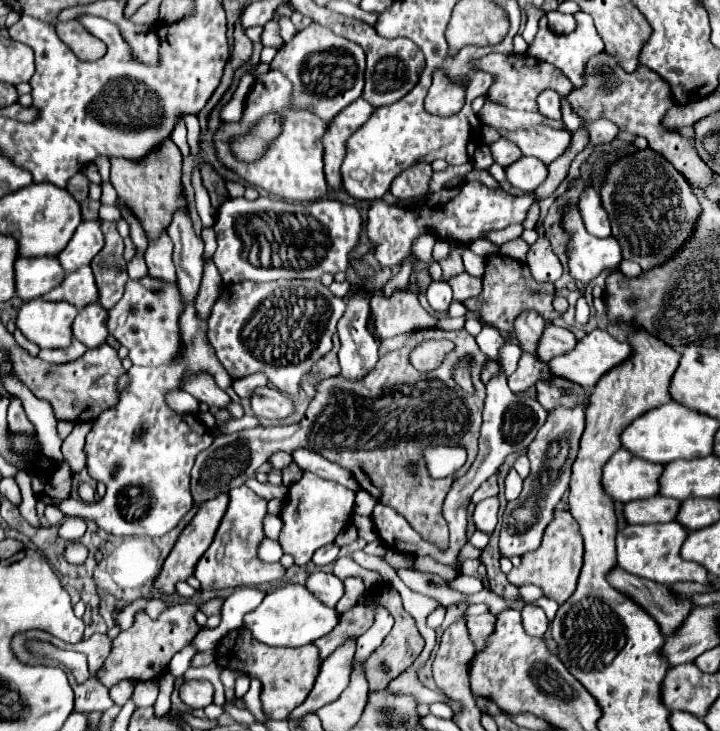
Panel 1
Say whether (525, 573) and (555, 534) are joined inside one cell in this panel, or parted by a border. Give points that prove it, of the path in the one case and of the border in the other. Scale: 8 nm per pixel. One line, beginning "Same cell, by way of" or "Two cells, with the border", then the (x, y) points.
Same cell, by way of (546, 555)

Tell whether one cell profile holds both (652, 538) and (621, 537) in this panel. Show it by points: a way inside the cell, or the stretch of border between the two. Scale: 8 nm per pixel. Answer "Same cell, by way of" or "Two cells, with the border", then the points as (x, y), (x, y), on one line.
Same cell, by way of (638, 540), (629, 549), (622, 551)

